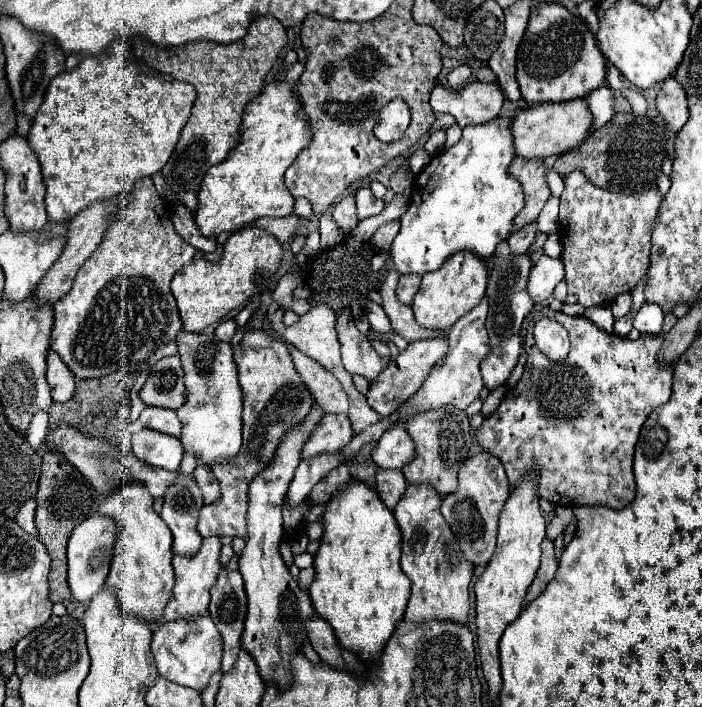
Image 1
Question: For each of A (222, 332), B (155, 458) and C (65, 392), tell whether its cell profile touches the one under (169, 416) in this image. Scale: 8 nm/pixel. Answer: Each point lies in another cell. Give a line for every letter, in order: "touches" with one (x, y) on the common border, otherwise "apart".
A: apart
B: touches (161, 433)
C: apart

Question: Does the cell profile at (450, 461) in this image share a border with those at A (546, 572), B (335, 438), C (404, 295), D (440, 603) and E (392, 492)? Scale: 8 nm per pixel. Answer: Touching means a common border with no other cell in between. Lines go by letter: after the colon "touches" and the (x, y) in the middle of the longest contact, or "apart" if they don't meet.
A: apart
B: apart
C: apart
D: touches (429, 485)
E: touches (404, 476)

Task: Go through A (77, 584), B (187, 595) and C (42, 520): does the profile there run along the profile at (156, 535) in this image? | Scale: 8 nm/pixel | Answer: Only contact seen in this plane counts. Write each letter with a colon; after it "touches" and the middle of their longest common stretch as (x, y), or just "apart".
A: touches (115, 542)
B: touches (171, 590)
C: touches (100, 505)

